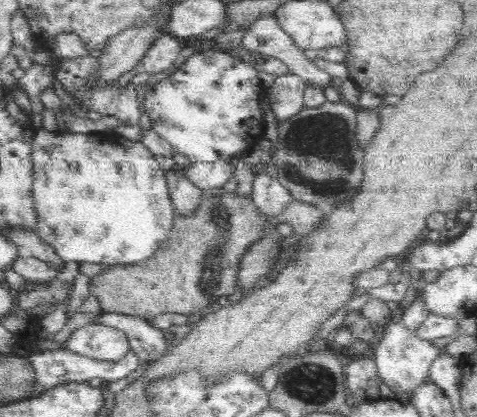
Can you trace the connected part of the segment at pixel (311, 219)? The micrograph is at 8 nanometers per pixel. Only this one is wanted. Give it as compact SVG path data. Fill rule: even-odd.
M222 186L204 189L194 214L175 214L172 230L156 255L133 264L106 267L101 274L90 277L89 293L97 297L102 312L146 320L166 312L197 315L209 310L219 297L236 289L242 255L254 241L270 235L264 232L264 227L288 223L295 234L304 236L315 231L325 217L317 206L292 200L280 214L266 218L251 198L228 193Z

